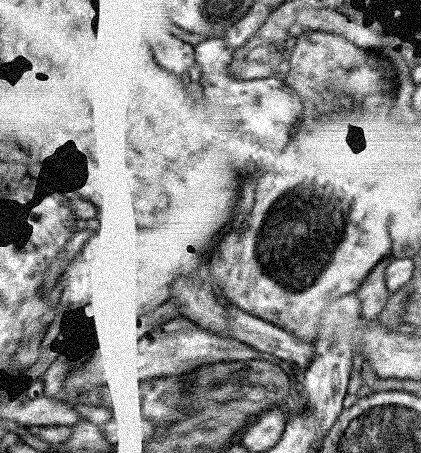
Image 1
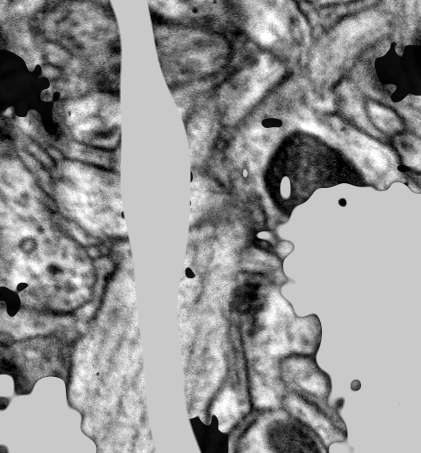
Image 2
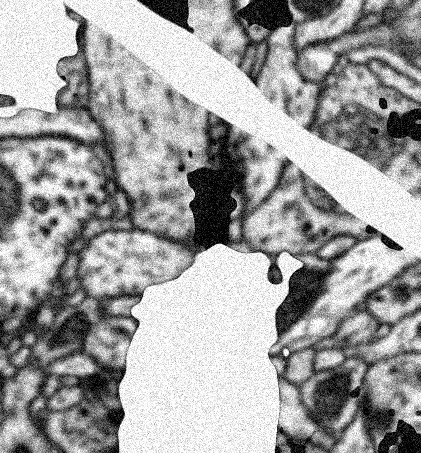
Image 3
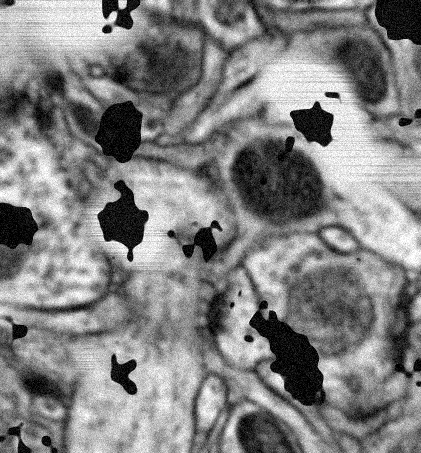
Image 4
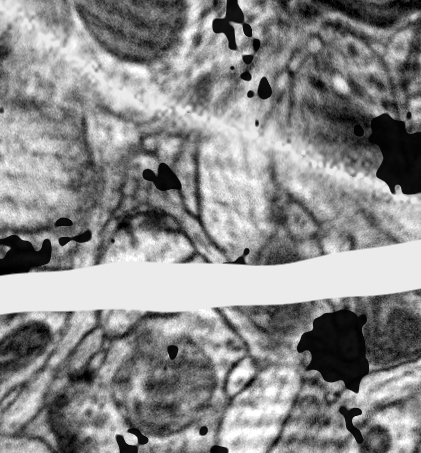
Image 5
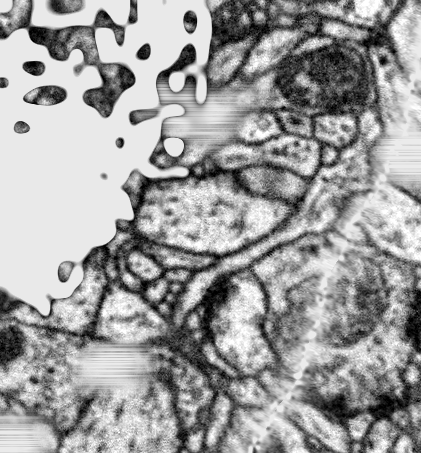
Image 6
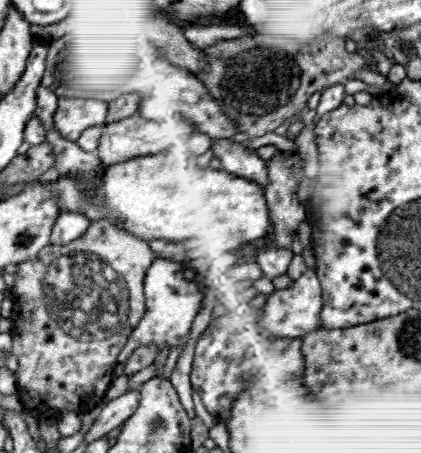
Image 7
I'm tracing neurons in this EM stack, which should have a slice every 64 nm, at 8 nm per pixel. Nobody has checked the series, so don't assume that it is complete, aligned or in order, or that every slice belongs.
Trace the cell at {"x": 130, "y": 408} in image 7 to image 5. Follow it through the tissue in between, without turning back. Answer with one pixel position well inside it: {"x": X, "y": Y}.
{"x": 22, "y": 411}

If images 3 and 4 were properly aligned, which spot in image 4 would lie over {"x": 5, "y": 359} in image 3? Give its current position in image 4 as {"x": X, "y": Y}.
{"x": 25, "y": 82}

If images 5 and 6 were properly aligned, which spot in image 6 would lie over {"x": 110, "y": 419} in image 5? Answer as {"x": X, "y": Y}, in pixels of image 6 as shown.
{"x": 360, "y": 352}

